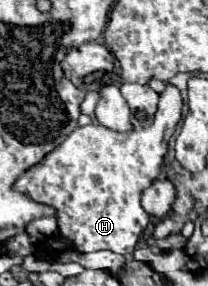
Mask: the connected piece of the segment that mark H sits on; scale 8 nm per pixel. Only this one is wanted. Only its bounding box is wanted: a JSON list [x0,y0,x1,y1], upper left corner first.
[17,82,181,256]

